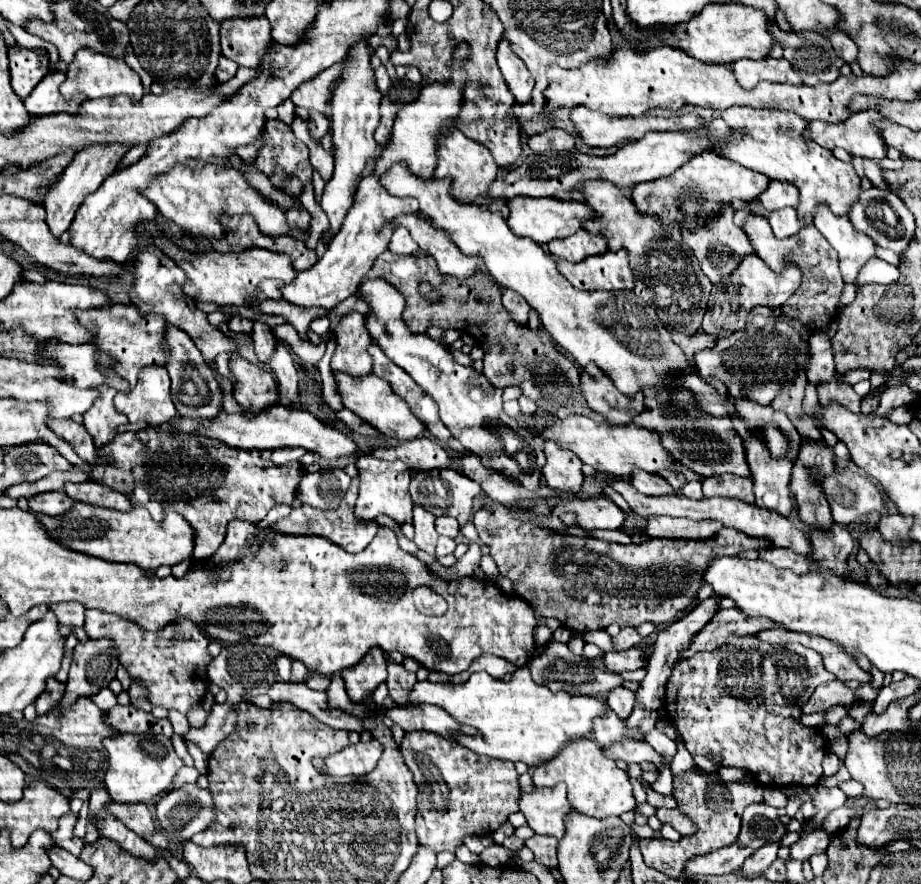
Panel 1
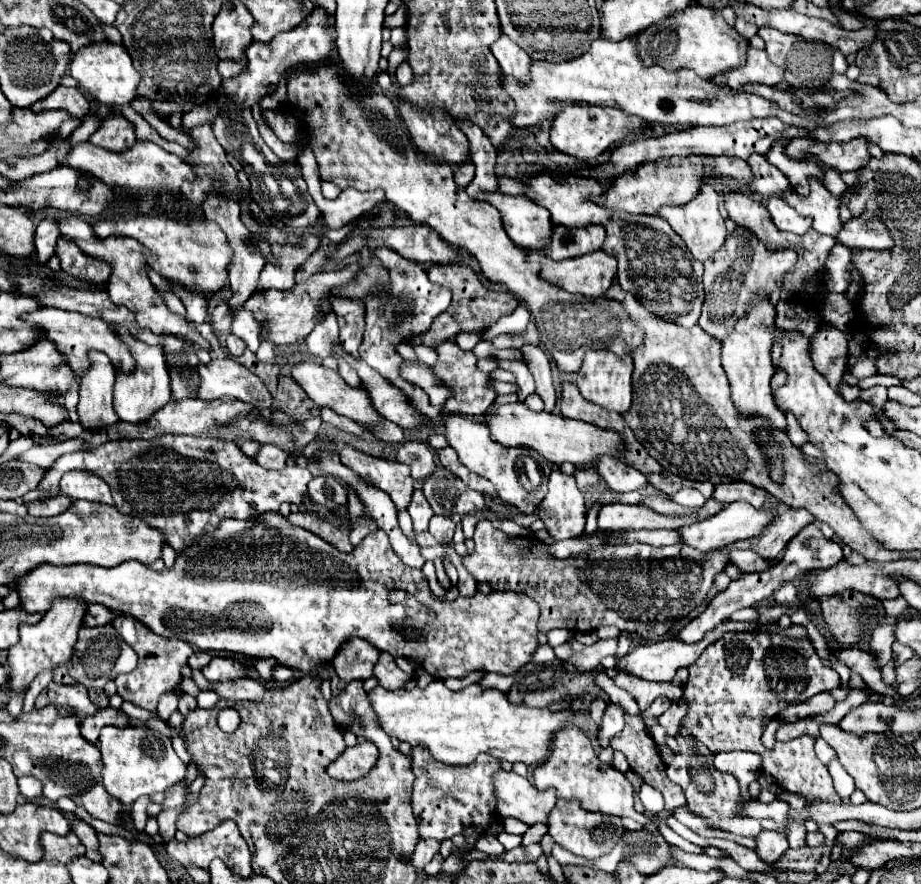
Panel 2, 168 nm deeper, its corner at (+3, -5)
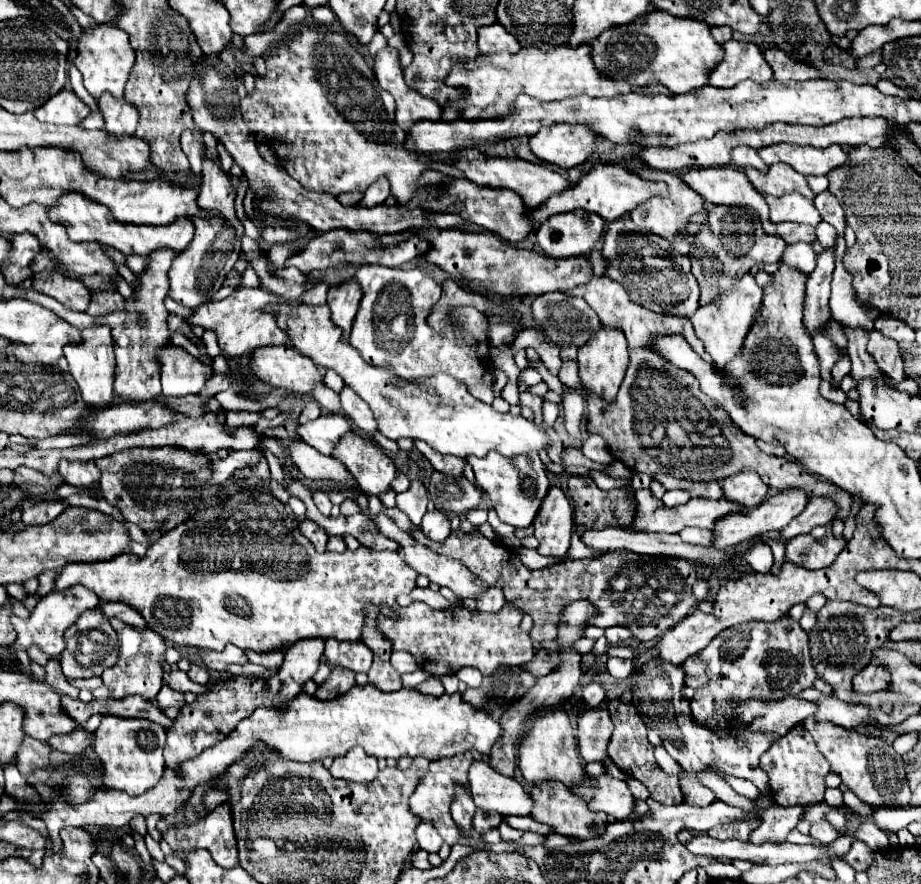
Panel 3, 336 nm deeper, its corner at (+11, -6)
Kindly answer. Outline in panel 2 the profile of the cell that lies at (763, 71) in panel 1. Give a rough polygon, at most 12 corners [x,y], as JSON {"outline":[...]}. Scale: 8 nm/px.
{"outline":[[751,47],[745,65],[727,73],[737,91],[749,81],[783,85],[783,69],[763,49]]}

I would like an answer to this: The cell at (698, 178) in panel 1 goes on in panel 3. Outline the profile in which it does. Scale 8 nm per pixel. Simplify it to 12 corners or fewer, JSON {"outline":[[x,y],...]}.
{"outline":[[595,164],[571,190],[551,196],[531,218],[587,210],[615,220],[665,182],[621,164]]}

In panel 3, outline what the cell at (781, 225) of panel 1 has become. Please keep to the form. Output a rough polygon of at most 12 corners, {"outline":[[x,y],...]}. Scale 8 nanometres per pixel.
{"outline":[[801,194],[767,198],[773,224],[817,226],[821,216]]}

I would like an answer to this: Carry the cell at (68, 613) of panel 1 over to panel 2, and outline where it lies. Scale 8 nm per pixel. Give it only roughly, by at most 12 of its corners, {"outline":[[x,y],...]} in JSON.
{"outline":[[89,605],[83,625],[103,625],[111,623],[109,609],[103,605]]}

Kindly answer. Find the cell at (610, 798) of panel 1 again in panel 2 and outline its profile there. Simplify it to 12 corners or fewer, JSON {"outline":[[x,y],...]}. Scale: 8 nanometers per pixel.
{"outline":[[573,723],[535,767],[539,791],[587,811],[658,826],[633,809],[633,785],[599,761]]}

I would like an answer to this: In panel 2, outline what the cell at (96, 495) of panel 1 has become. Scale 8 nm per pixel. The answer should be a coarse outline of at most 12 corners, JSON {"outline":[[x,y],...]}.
{"outline":[[79,469],[61,477],[71,499],[113,505],[109,485]]}

